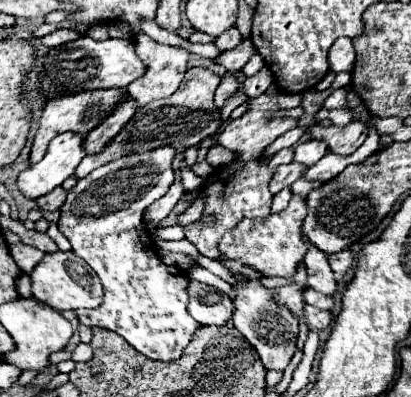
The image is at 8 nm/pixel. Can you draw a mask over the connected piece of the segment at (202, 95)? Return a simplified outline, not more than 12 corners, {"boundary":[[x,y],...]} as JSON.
{"boundary":[[188,69],[172,97],[140,107],[102,153],[84,157],[74,177],[128,153],[222,127],[216,73]]}

